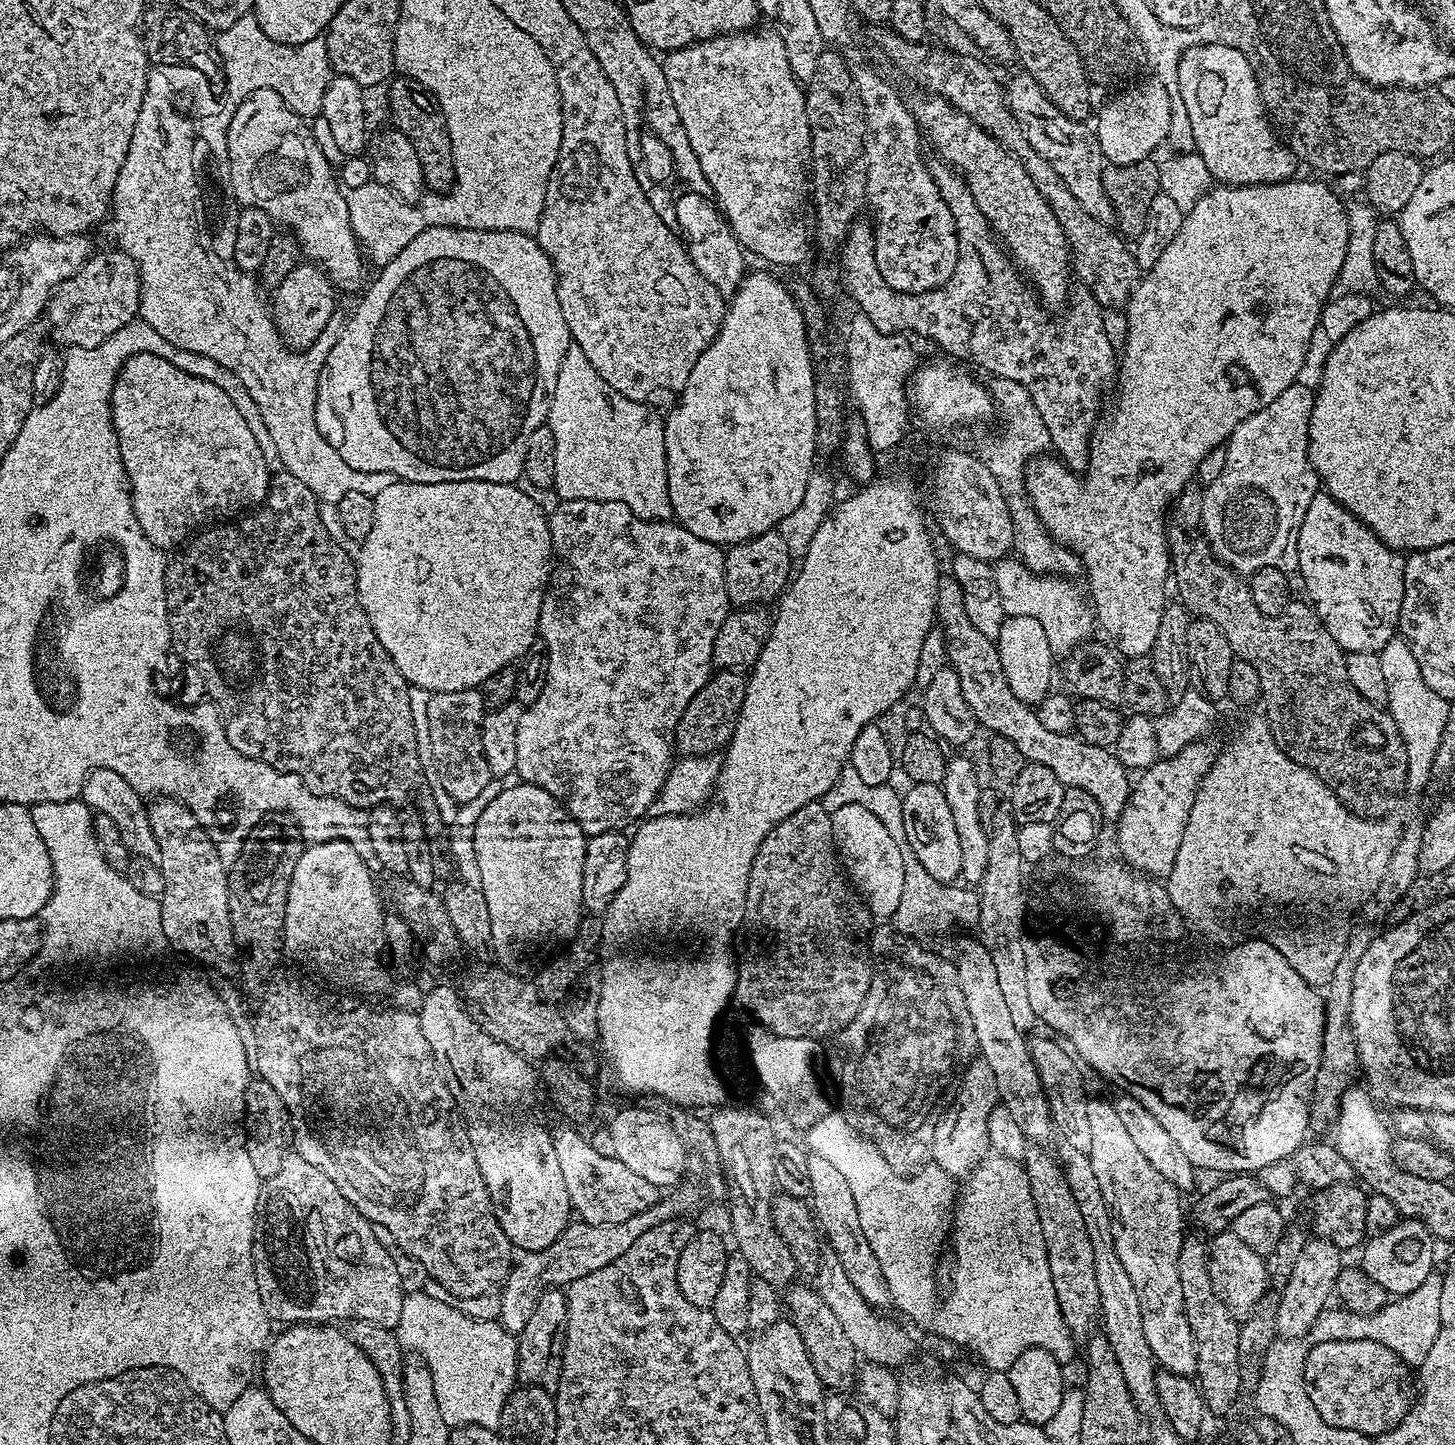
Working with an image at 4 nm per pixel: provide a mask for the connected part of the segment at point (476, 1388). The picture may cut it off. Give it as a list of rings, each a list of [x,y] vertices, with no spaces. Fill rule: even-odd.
[[[427,1279],[425,1292],[409,1291],[402,1302],[402,1318],[394,1329],[401,1345],[409,1353],[415,1354],[424,1361],[434,1378],[434,1394],[438,1394],[438,1410],[446,1418],[449,1429],[462,1426],[482,1426],[499,1429],[504,1403],[512,1389],[517,1387],[516,1379],[516,1342],[517,1337],[502,1327],[497,1320],[500,1316],[500,1300],[497,1295],[489,1294],[474,1299],[455,1303],[445,1299],[444,1287],[434,1279]]]

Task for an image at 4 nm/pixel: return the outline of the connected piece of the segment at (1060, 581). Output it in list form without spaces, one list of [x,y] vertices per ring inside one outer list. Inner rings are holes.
[[[1005,558],[992,564],[994,582],[998,582],[998,595],[1002,597],[1005,616],[1033,616],[1046,630],[1053,653],[1068,654],[1081,642],[1087,641],[1094,628],[1094,612],[1085,593],[1072,578],[1034,574],[1020,560]]]

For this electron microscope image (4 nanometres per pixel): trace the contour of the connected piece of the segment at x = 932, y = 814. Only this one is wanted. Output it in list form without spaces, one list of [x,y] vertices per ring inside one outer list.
[[[913,783],[909,788],[909,792],[903,793],[901,804],[903,825],[906,826],[906,839],[910,842],[910,849],[930,877],[941,882],[955,881],[962,870],[962,849],[943,787],[939,784]]]

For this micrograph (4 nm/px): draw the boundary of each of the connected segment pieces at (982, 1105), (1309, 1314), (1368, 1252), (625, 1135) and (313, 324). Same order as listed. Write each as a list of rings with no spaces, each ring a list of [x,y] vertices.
[[[973,1059],[974,1062],[964,1072],[960,1080],[960,1089],[956,1097],[951,1097],[947,1108],[939,1113],[940,1121],[930,1137],[930,1156],[935,1167],[943,1169],[953,1178],[967,1178],[972,1175],[976,1165],[984,1159],[989,1151],[988,1123],[990,1114],[998,1110],[1000,1095],[998,1082],[994,1082],[994,1073],[990,1066],[982,1059]]]
[[[1308,1238],[1302,1248],[1302,1254],[1294,1265],[1293,1274],[1287,1277],[1281,1294],[1281,1305],[1278,1306],[1277,1330],[1284,1338],[1304,1338],[1316,1321],[1321,1319],[1328,1299],[1333,1299],[1336,1290],[1336,1279],[1342,1267],[1342,1250],[1334,1242],[1319,1238]]]
[[[1404,1218],[1390,1230],[1380,1236],[1371,1237],[1363,1245],[1362,1267],[1365,1274],[1389,1297],[1405,1296],[1418,1290],[1418,1286],[1427,1284],[1428,1277],[1433,1275],[1432,1259],[1436,1252],[1432,1249],[1432,1244],[1434,1245],[1433,1234],[1421,1220]]]
[[[624,1108],[608,1124],[607,1139],[612,1140],[614,1156],[634,1170],[641,1178],[646,1178],[646,1182],[653,1184],[655,1188],[661,1190],[671,1189],[679,1185],[684,1176],[684,1171],[690,1168],[690,1157],[688,1155],[688,1146],[683,1135],[676,1133],[676,1128],[664,1116],[659,1116],[656,1112],[651,1112],[648,1108]]]
[[[301,262],[282,278],[274,290],[276,301],[271,301],[270,311],[276,321],[276,329],[284,337],[284,343],[296,350],[303,350],[312,344],[326,326],[333,323],[332,311],[336,308],[337,289],[328,275],[311,262]]]

